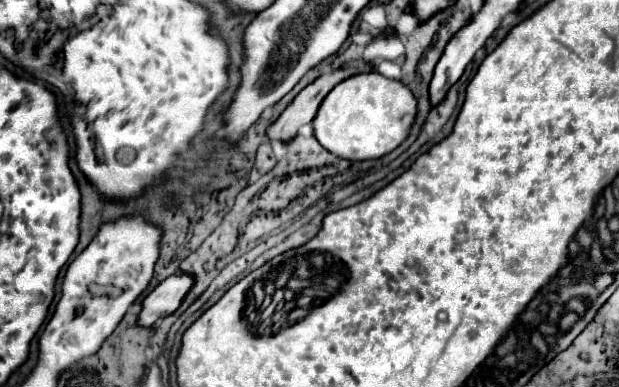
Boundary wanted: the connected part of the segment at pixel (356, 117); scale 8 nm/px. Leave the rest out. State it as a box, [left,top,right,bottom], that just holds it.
[314,71,418,161]

